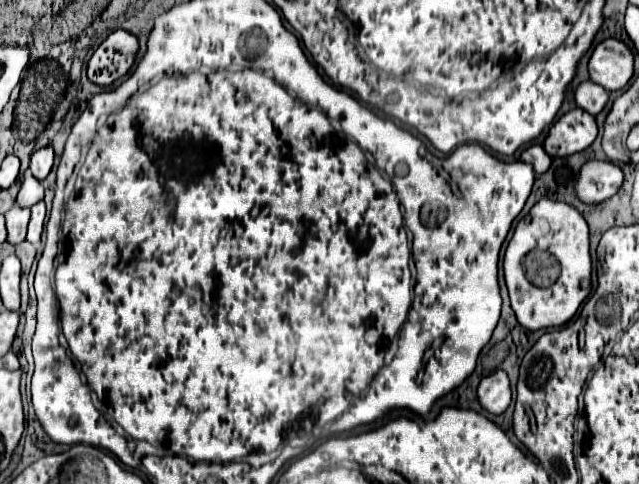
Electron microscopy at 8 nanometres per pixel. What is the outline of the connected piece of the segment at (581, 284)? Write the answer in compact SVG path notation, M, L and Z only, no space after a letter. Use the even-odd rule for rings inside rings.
M539 200L531 208L531 212L517 222L513 238L505 250L503 272L505 272L505 282L509 288L511 308L513 308L521 326L525 326L527 330L563 326L565 322L569 322L573 318L573 314L577 312L581 302L591 292L589 228L587 228L585 218L569 204L555 202L555 200ZM535 248L551 252L561 262L561 276L549 288L533 286L525 278L525 272L521 270L521 258L523 258L523 264L527 268L527 262L531 260L531 256L541 256L539 250L529 252Z

